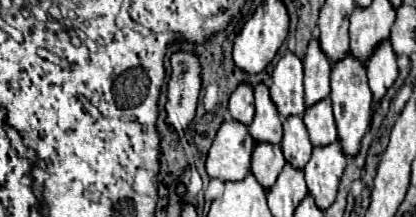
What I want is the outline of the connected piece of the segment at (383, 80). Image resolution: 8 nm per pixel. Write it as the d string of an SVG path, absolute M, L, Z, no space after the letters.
M385 39L385 43L381 43L381 47L377 47L377 51L373 51L373 55L369 57L367 77L369 77L373 101L377 105L379 99L397 79L397 53L393 51L389 39Z

